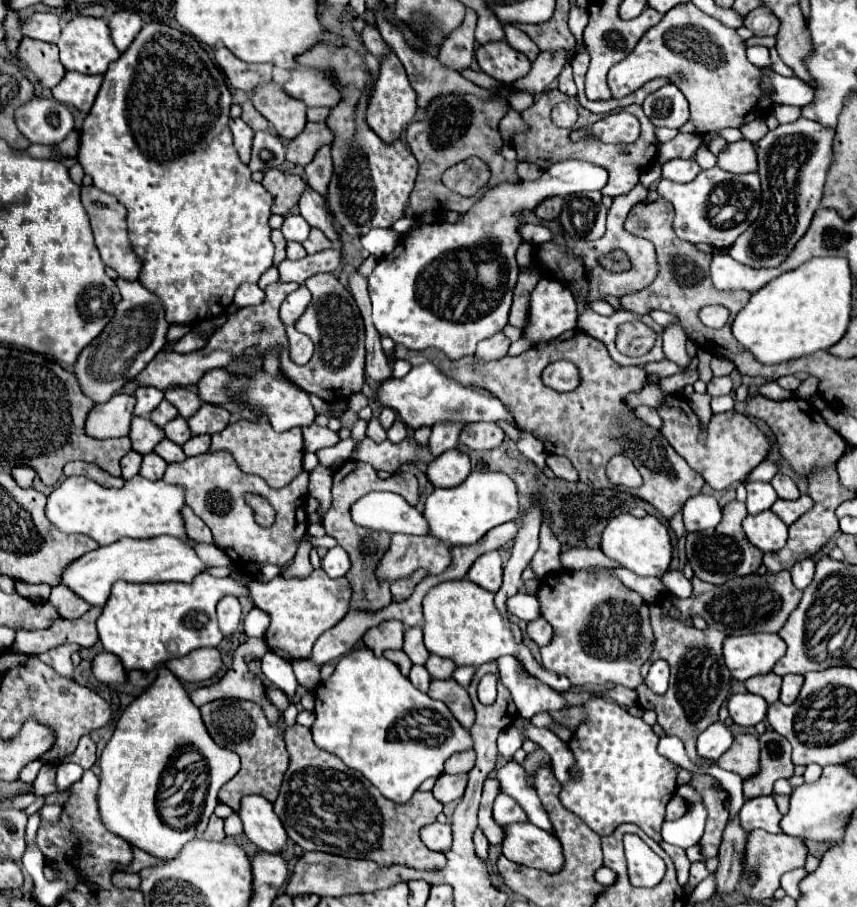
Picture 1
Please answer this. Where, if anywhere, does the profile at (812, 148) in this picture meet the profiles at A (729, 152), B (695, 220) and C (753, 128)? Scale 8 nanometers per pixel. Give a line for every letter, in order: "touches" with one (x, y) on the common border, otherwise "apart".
A: touches (757, 157)
B: touches (758, 214)
C: touches (762, 137)

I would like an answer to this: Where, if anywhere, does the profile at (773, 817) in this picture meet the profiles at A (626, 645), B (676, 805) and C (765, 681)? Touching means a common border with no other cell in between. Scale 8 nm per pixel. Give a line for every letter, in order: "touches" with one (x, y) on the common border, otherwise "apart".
A: apart
B: apart
C: apart

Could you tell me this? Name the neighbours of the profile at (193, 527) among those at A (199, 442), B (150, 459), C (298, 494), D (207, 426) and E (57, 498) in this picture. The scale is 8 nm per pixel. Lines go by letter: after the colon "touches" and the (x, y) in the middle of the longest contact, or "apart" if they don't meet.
A: apart
B: apart
C: touches (203, 522)
D: apart
E: touches (183, 521)

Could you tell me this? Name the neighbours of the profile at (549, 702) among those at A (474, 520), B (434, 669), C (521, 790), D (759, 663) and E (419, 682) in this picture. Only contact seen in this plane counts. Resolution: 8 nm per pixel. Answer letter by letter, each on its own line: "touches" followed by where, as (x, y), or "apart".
A: apart
B: apart
C: apart
D: apart
E: apart

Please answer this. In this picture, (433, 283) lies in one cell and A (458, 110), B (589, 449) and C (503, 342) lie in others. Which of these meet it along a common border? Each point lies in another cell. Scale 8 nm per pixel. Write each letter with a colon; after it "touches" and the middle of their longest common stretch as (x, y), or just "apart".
A: touches (489, 190)
B: touches (436, 349)
C: touches (484, 339)

